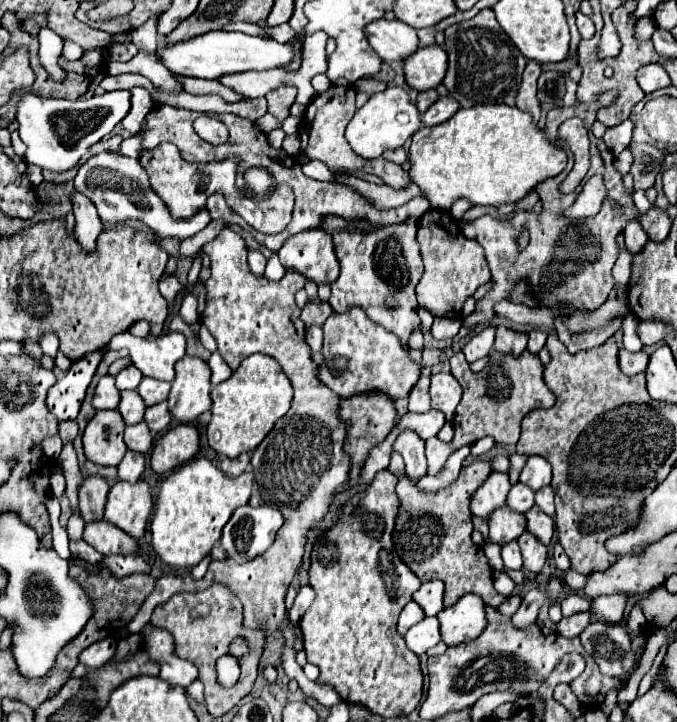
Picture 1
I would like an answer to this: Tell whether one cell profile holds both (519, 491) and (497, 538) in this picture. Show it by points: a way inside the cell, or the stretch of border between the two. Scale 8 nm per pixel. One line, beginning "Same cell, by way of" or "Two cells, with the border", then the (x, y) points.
Two cells, with the border (507, 507), (514, 510), (514, 512), (525, 514)

